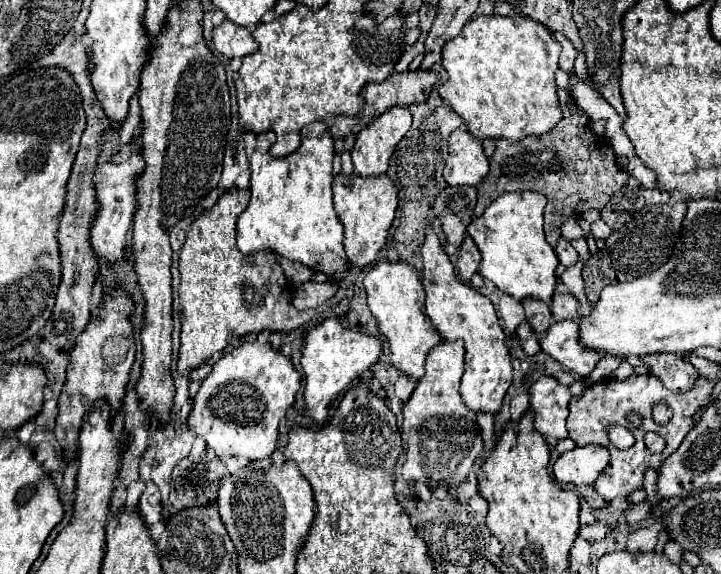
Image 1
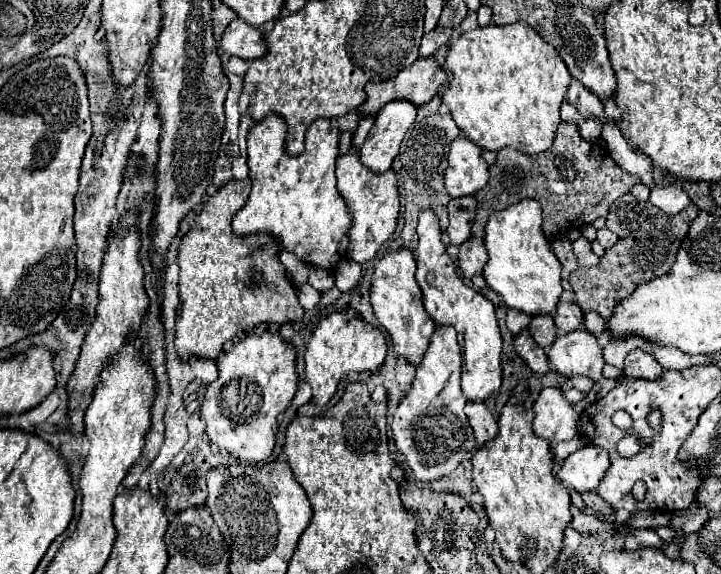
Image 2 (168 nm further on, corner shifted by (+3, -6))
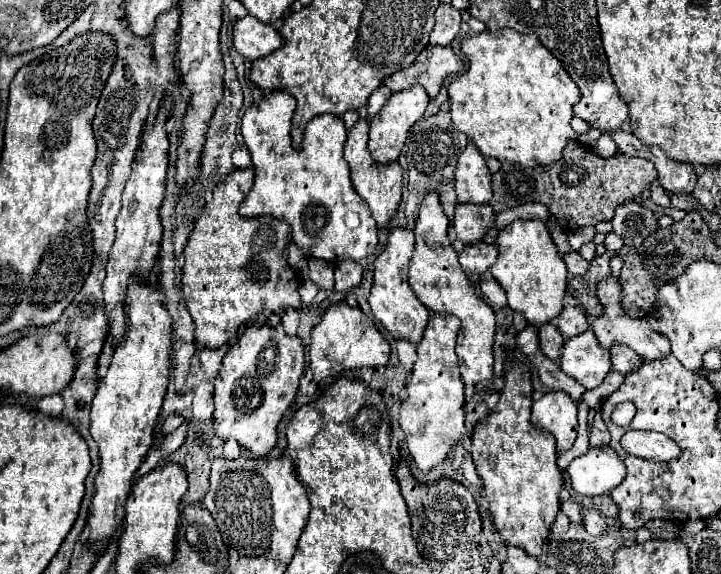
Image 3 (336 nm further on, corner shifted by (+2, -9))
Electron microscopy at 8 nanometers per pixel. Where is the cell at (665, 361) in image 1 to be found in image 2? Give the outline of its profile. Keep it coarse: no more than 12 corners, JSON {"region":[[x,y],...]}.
{"region":[[635,349],[625,357],[627,377],[655,379],[663,367]]}

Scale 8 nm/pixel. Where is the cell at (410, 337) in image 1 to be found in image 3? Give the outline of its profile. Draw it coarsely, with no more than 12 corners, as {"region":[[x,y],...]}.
{"region":[[394,228],[368,304],[396,340],[420,344],[430,312],[408,284],[414,232]]}

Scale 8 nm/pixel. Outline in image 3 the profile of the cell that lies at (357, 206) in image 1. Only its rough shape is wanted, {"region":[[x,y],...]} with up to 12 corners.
{"region":[[368,120],[348,130],[344,160],[356,194],[378,228],[396,216],[398,162],[382,166],[368,150]]}

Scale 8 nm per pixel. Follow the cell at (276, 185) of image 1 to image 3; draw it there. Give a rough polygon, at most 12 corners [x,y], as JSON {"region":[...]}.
{"region":[[288,92],[250,106],[244,218],[290,224],[306,258],[362,260],[378,228],[352,190],[340,116],[290,144]]}

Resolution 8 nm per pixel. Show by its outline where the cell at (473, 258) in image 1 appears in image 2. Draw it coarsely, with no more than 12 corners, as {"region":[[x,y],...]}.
{"region":[[471,237],[459,249],[459,267],[467,279],[481,275],[485,245]]}

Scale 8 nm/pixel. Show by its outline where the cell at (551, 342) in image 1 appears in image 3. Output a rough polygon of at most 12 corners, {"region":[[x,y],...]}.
{"region":[[592,330],[564,342],[560,368],[588,390],[602,384],[610,354]]}

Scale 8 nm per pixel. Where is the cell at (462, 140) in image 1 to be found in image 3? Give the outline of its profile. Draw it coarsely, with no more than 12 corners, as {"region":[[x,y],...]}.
{"region":[[472,142],[458,158],[458,202],[492,198],[492,174]]}

